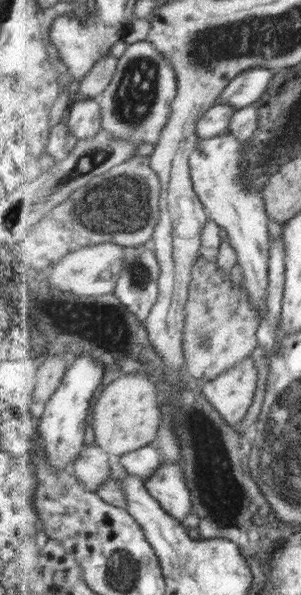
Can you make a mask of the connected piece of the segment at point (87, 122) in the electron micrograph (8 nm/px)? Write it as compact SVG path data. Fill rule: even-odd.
M86 98L72 104L67 122L79 140L92 138L103 128L102 109L99 100Z

